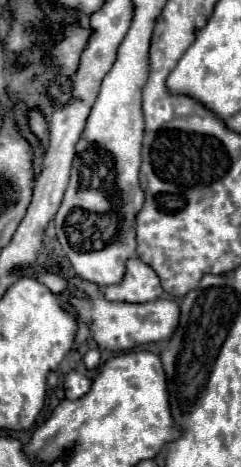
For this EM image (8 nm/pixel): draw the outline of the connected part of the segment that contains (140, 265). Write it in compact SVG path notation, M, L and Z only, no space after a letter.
M141 259L127 261L125 279L119 285L105 287L103 295L109 301L123 301L123 303L147 303L153 299L163 297L163 287L159 283L157 273L145 265Z

